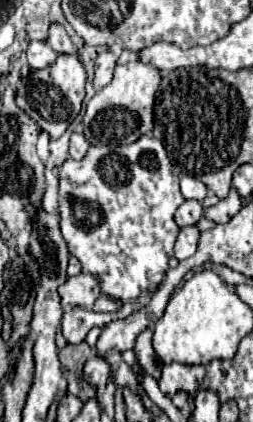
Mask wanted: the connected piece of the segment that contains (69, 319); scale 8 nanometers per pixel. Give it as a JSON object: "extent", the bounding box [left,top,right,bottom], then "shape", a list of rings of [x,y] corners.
{"extent":[61,303,137,343],"shape":[[[123,303],[123,307],[117,313],[95,313],[95,311],[83,309],[83,307],[67,309],[63,313],[63,319],[61,319],[63,337],[67,339],[67,343],[81,343],[91,327],[95,327],[95,325],[97,327],[105,327],[109,321],[123,319],[129,313],[133,313],[135,309],[137,307],[131,305],[131,303]]]}

